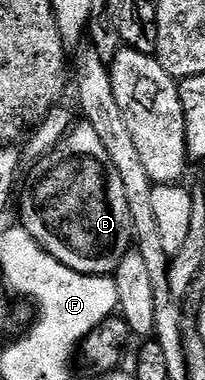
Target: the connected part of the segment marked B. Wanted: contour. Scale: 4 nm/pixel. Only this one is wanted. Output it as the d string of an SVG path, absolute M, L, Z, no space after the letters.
M78 123L67 135L65 140L59 142L59 146L55 146L53 152L48 152L43 159L36 161L32 165L33 168L29 172L29 177L25 180L25 189L20 189L19 200L21 196L21 220L20 227L31 234L31 238L35 238L35 242L39 242L39 246L47 254L51 254L59 262L63 262L63 266L67 266L76 272L82 272L84 276L113 276L116 273L119 262L123 262L123 258L134 247L133 239L133 215L131 214L131 206L127 206L127 194L123 190L123 178L119 178L119 170L115 170L115 162L111 162L111 157L107 155L107 149L103 146L103 142L99 142L99 137L95 135L95 130L91 130L91 126L87 123Z

